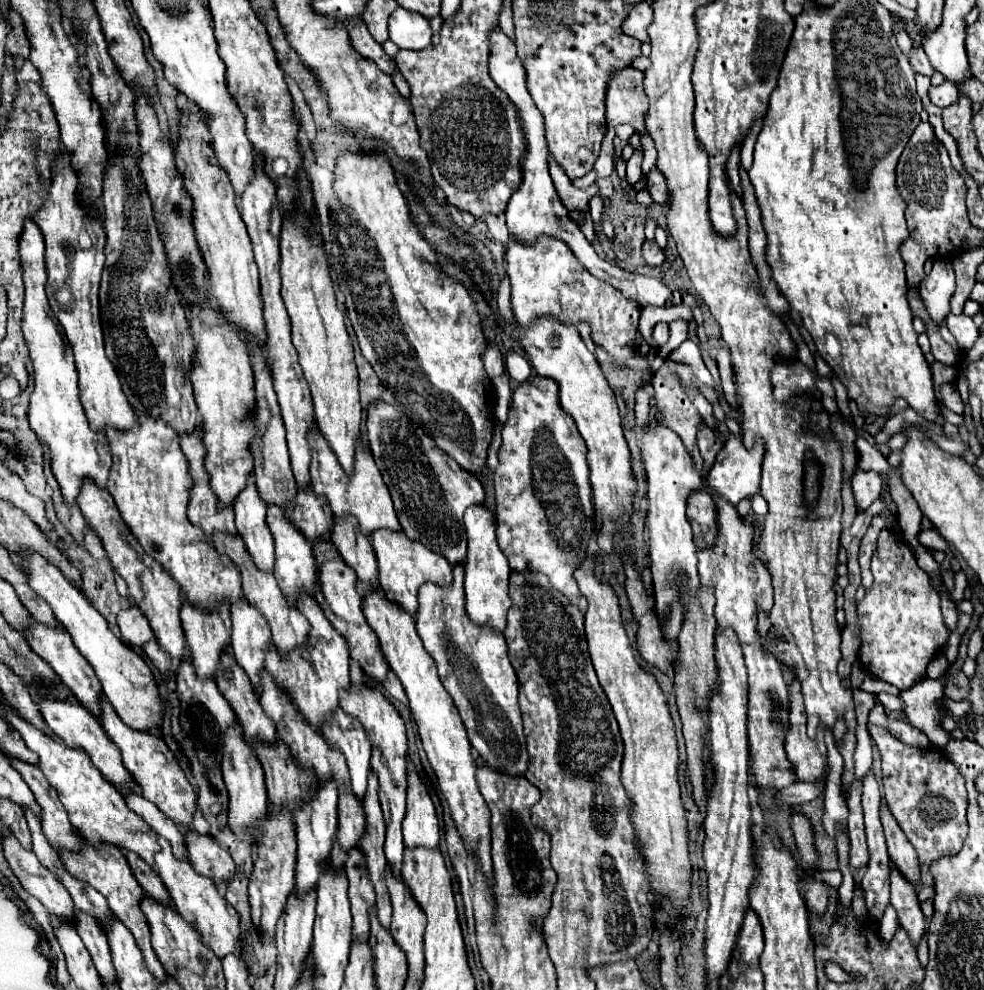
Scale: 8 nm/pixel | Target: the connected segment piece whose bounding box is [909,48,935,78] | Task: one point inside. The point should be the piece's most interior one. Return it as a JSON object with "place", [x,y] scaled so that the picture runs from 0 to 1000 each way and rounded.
{"place":[933,62]}

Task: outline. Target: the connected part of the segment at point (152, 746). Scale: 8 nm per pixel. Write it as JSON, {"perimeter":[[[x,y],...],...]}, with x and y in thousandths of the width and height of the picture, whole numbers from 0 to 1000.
{"perimeter":[[[103,703],[101,729],[103,729],[105,737],[109,739],[111,747],[115,752],[119,752],[119,756],[123,758],[125,774],[131,778],[135,788],[141,792],[145,804],[151,806],[151,810],[155,810],[166,822],[176,826],[176,830],[180,830],[186,836],[192,836],[196,830],[196,818],[200,814],[198,812],[200,804],[198,804],[194,792],[190,790],[184,774],[180,772],[176,760],[170,756],[170,752],[153,739],[135,737],[133,733],[127,733],[127,729],[119,723],[119,719],[115,717],[115,713],[111,711],[111,707],[107,703]]]}

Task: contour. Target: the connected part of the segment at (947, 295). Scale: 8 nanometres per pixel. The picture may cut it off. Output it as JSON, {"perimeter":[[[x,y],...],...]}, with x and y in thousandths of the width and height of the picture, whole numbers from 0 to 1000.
{"perimeter":[[[952,263],[948,267],[948,273],[936,283],[934,295],[948,325],[956,327],[956,323],[964,317],[964,303],[971,295],[968,269],[960,263]]]}

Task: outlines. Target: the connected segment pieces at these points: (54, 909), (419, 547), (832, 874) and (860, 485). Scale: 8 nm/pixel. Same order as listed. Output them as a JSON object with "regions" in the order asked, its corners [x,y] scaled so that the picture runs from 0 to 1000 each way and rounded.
{"regions":[[[[11,840],[3,846],[3,859],[11,879],[29,903],[34,903],[52,923],[74,927],[74,909],[70,907],[70,901],[58,891],[50,877],[42,875],[34,859],[25,859]]],[[[383,535],[383,539],[377,541],[377,549],[381,554],[381,562],[385,570],[385,588],[393,606],[405,610],[420,624],[424,624],[424,612],[426,612],[424,600],[428,590],[440,588],[442,592],[450,592],[450,594],[456,594],[460,590],[460,572],[446,560],[432,554],[428,547],[416,545],[408,537]]],[[[833,879],[829,880],[826,883],[826,886],[828,886],[831,889],[835,889],[839,892],[841,892],[843,895],[852,898],[855,894],[857,885],[853,879],[845,879],[845,880],[838,880]]],[[[869,477],[867,481],[867,499],[873,515],[883,513],[893,501],[897,493],[897,481],[891,477]]]]}

